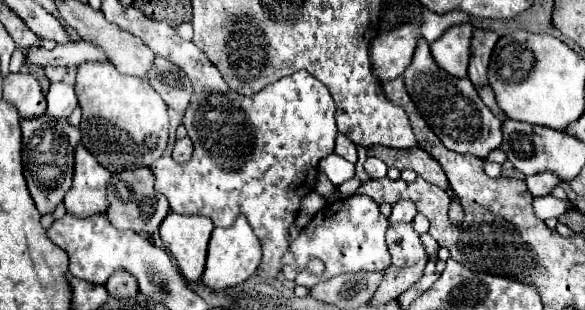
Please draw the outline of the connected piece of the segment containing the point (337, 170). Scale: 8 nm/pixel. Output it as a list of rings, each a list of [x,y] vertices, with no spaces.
[[[330,154],[320,162],[320,172],[326,174],[326,178],[334,184],[340,186],[342,182],[354,178],[354,164],[340,158],[338,154]]]

